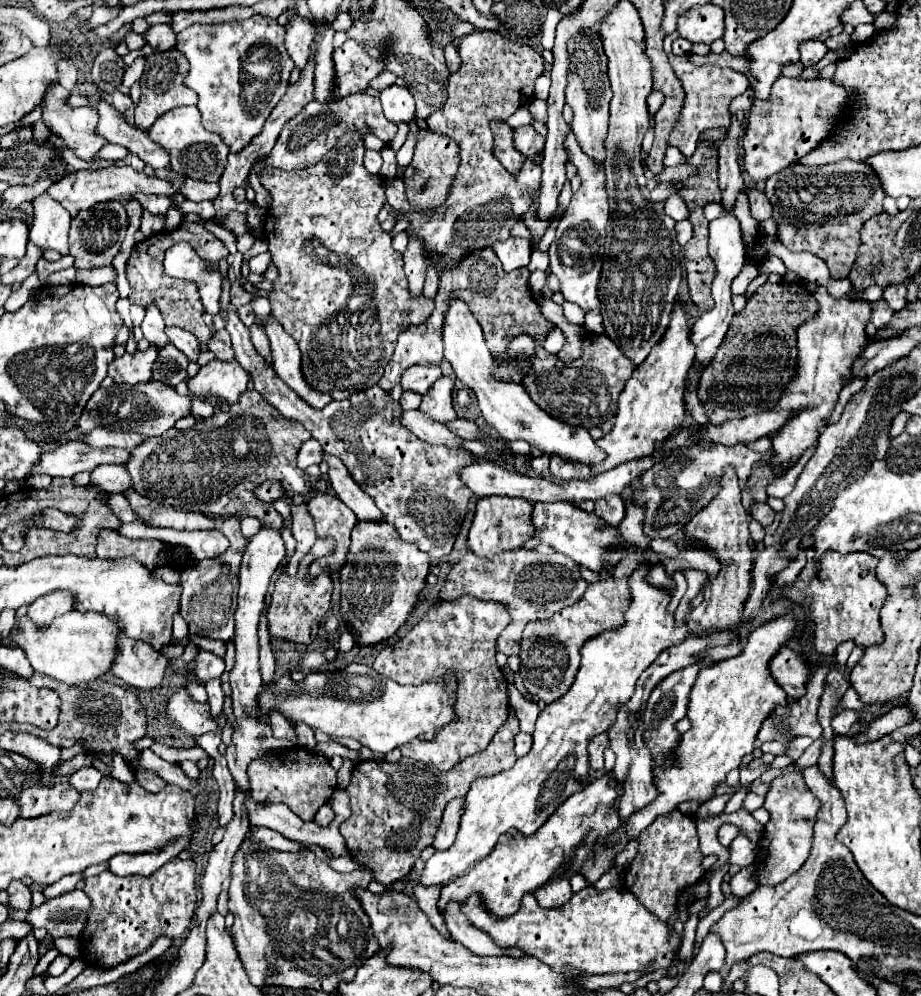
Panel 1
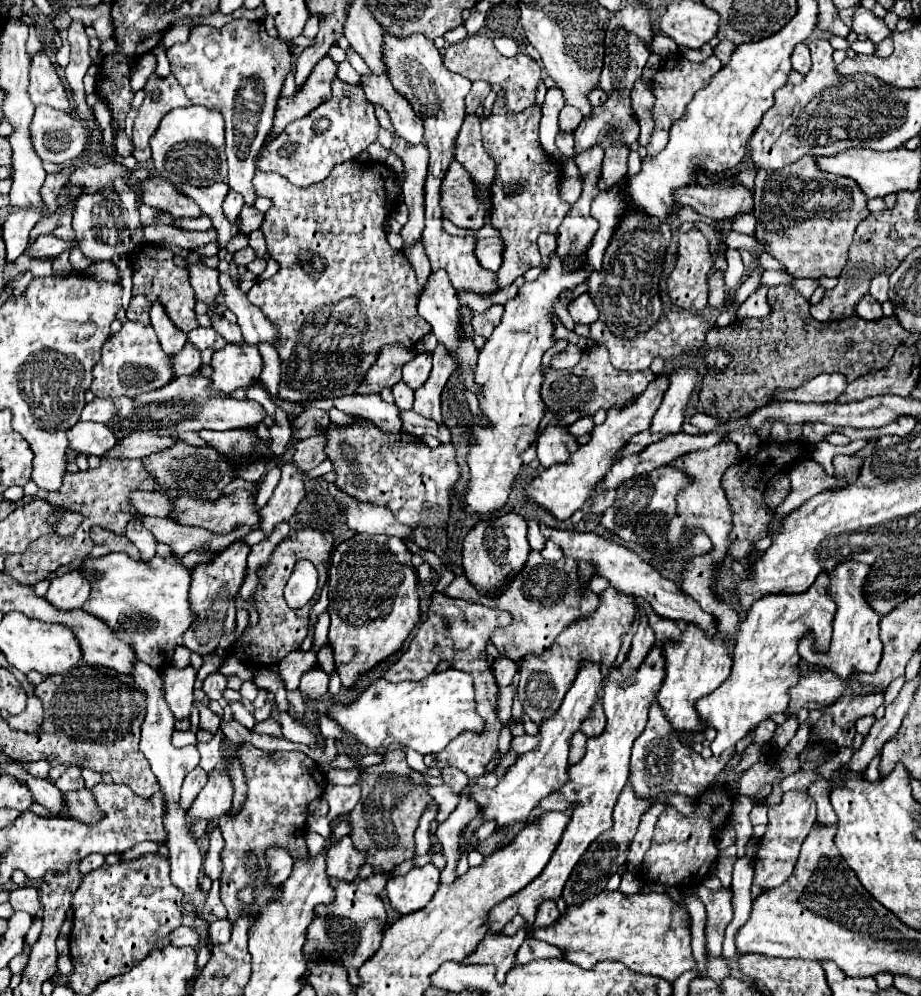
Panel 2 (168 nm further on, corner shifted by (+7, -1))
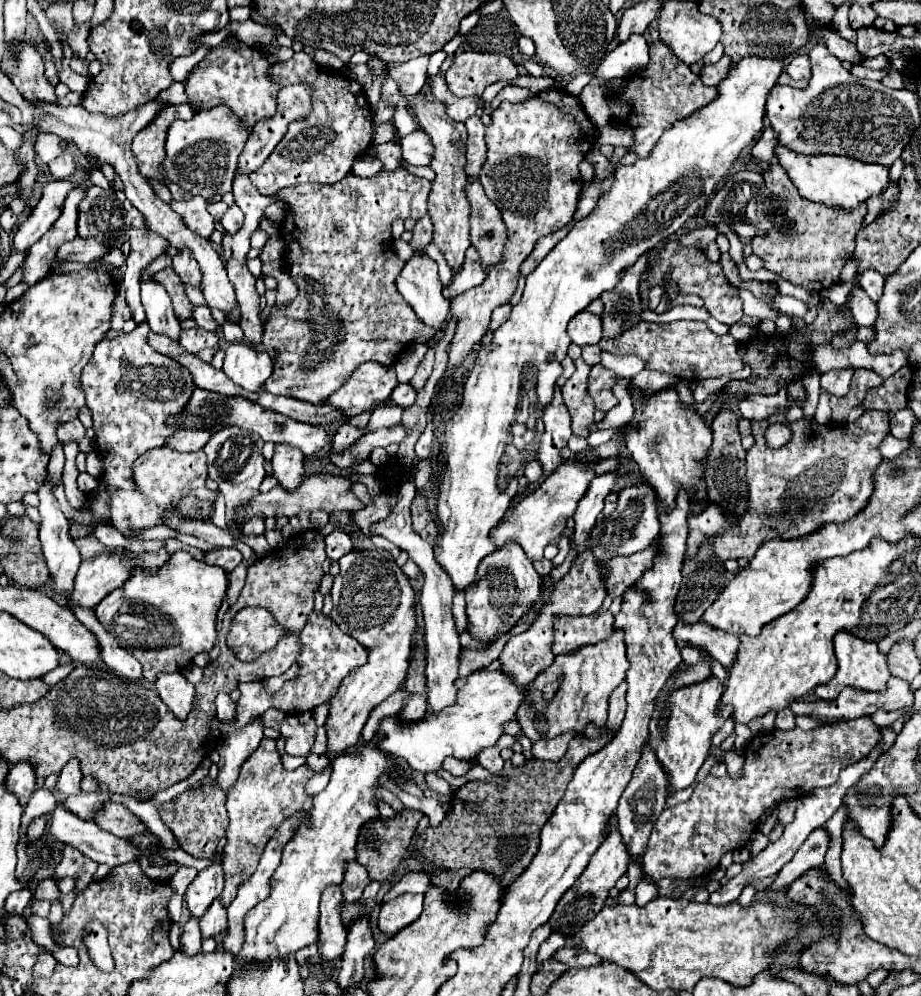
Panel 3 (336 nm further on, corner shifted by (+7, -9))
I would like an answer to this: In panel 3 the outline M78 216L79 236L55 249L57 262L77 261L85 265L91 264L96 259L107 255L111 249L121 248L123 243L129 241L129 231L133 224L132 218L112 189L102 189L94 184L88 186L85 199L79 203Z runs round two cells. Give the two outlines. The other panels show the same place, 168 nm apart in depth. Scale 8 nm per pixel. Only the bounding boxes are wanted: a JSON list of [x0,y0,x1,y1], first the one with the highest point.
[[78,184,132,249],[55,236,109,265]]

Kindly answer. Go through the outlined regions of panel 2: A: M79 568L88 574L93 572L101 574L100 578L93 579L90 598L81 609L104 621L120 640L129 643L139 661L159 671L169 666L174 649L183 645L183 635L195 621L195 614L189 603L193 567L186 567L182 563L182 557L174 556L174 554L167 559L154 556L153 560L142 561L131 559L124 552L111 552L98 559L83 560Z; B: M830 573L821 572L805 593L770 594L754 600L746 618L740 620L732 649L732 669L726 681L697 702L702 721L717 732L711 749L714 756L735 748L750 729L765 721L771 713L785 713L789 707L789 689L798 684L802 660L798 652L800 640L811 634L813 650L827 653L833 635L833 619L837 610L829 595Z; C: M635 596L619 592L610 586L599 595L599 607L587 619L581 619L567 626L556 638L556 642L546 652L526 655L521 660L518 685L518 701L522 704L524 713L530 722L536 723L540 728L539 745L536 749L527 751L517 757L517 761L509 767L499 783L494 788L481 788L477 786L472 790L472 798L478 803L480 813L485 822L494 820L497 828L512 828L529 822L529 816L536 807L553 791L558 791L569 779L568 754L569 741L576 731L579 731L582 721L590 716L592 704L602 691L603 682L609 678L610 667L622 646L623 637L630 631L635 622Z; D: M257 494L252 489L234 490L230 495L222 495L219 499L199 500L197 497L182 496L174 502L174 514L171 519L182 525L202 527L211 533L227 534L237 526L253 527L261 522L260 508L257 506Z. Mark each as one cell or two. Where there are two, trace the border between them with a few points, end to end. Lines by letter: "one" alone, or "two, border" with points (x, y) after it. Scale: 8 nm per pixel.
A: one
B: one
C: two, border (604, 680), (599, 666), (596, 663), (586, 661), (577, 672), (557, 710), (538, 725)
D: one

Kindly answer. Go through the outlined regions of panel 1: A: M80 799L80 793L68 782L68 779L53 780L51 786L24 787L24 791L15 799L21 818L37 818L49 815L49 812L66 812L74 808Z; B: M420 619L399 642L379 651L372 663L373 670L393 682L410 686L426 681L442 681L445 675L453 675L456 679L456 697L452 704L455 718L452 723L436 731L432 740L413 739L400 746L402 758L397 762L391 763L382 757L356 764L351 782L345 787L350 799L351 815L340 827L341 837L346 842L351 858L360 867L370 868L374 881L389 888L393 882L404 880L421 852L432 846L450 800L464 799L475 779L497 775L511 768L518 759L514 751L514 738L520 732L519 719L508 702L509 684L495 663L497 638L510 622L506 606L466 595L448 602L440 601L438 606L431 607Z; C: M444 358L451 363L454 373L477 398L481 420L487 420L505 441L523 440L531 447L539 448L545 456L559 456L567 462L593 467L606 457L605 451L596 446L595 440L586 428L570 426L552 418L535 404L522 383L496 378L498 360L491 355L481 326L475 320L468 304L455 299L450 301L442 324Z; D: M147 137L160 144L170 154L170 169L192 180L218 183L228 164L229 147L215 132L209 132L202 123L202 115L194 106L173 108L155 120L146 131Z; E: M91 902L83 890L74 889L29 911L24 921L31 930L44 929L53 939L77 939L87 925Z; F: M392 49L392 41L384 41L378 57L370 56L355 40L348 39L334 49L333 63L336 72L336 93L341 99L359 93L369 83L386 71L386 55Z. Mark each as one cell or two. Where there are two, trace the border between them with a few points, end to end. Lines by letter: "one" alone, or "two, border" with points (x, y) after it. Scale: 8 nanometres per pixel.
A: one
B: two, border (510, 707), (506, 719), (487, 746), (482, 751), (467, 755), (447, 770), (402, 757)
C: one
D: one
E: one
F: one

